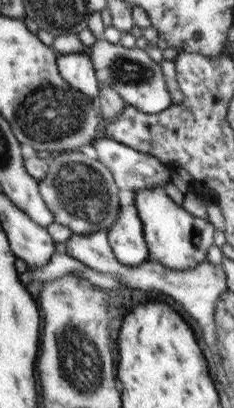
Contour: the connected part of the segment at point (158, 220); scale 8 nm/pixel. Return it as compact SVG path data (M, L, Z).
M165 187L145 188L137 190L135 193L136 210L143 224L144 238L151 260L156 260L165 266L166 269L184 271L194 269L197 264L205 261L210 246L214 245L214 227L207 220L198 218L184 210L179 204L176 204L165 191Z

